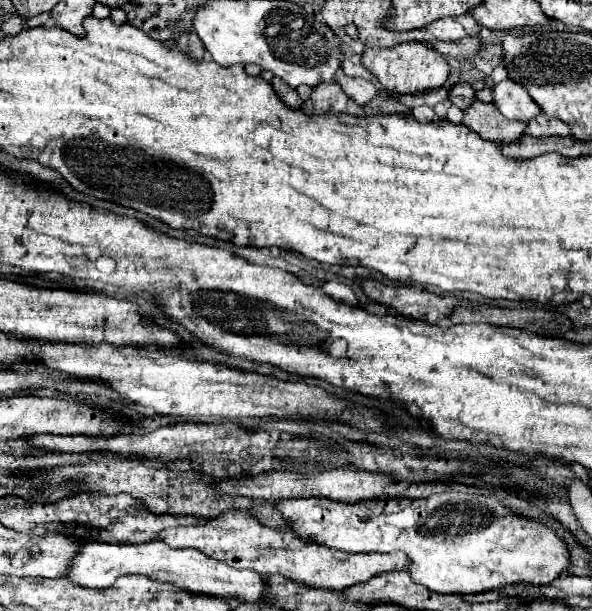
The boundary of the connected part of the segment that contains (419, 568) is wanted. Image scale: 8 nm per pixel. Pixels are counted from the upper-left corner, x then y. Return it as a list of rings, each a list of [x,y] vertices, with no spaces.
[[[440,493],[428,499],[368,499],[352,505],[336,503],[328,499],[284,499],[278,501],[276,507],[290,521],[290,529],[302,537],[308,537],[326,547],[334,547],[340,551],[378,551],[392,553],[404,551],[412,565],[408,573],[412,579],[432,591],[438,593],[454,593],[454,595],[474,595],[490,589],[500,589],[510,583],[532,583],[546,585],[568,571],[572,557],[568,553],[566,541],[546,523],[528,519],[518,515],[506,505],[502,505],[496,497],[488,493]]]

